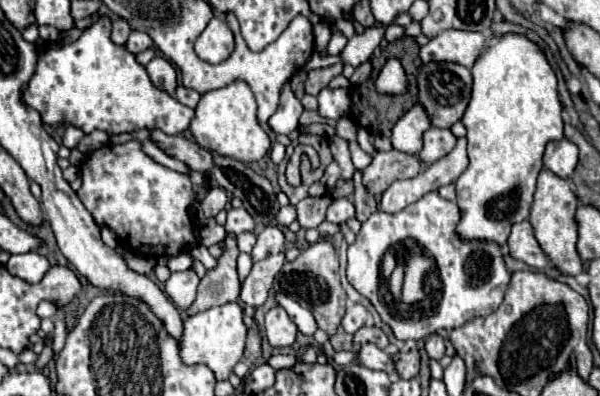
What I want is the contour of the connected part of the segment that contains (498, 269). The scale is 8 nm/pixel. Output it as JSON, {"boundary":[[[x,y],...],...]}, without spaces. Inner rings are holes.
{"boundary":[[[429,192],[397,214],[387,214],[383,210],[371,214],[361,224],[355,242],[347,248],[347,280],[357,292],[369,298],[381,320],[391,326],[399,340],[421,340],[439,330],[459,328],[467,320],[491,314],[503,302],[511,274],[505,268],[501,246],[493,242],[461,240],[455,234],[459,218],[461,212],[455,202],[443,200],[437,192]],[[407,238],[413,238],[421,250],[433,256],[439,268],[437,292],[429,292],[427,298],[417,304],[395,302],[381,290],[381,258],[391,246]]]}

